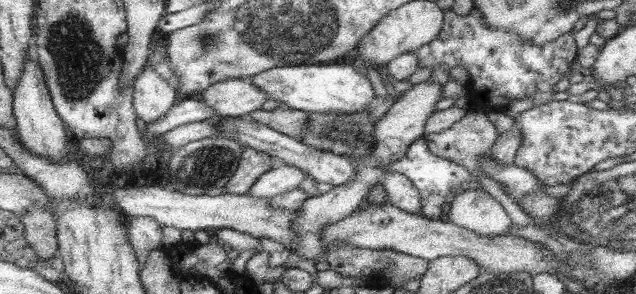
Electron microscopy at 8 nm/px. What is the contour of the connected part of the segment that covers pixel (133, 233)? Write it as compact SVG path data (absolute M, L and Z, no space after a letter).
M128 217L126 231L127 240L134 248L140 264L147 261L148 253L152 250L164 248L164 227L158 221L148 217Z

